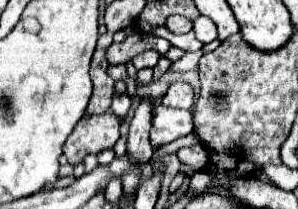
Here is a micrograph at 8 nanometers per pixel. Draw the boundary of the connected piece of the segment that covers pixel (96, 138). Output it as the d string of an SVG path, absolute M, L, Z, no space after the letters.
M111 109L101 115L85 113L63 145L63 155L67 157L69 165L75 167L83 163L87 155L97 155L105 149L113 149L121 137L119 127L121 119Z

